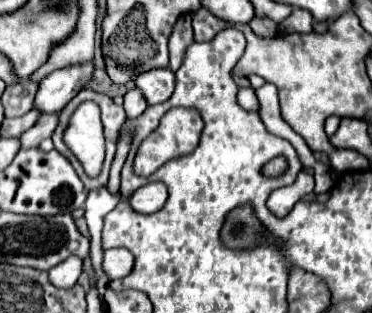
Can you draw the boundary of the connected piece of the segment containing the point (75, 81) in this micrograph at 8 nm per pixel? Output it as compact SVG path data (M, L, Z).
M94 60L84 64L72 64L48 74L36 94L34 108L40 112L62 110L80 90L84 90L94 76Z

